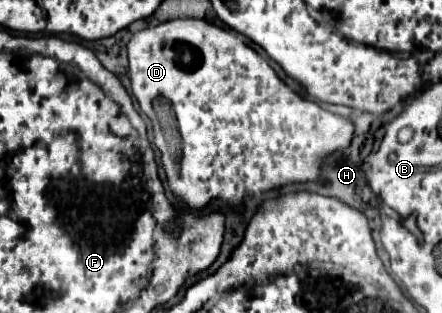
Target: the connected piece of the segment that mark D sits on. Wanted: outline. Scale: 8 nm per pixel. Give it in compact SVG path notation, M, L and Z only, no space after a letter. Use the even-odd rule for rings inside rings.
M173 19L173 21L165 21L161 25L155 25L151 29L141 29L137 31L129 45L129 77L131 77L131 91L139 101L141 111L153 121L153 133L155 133L155 145L161 151L161 161L171 185L171 191L181 197L191 209L203 209L211 199L221 199L225 203L229 203L233 209L239 209L243 205L243 201L255 193L273 189L273 187L281 187L285 183L297 183L297 181L315 181L319 179L319 165L323 161L325 155L337 151L337 149L345 149L351 141L353 135L353 125L349 119L343 119L339 115L333 115L325 109L321 109L317 103L313 101L305 101L301 99L297 93L293 93L271 69L271 65L267 63L267 59L263 59L251 45L247 45L241 37L237 37L231 31L225 31L217 25L211 25L207 21L201 19Z

